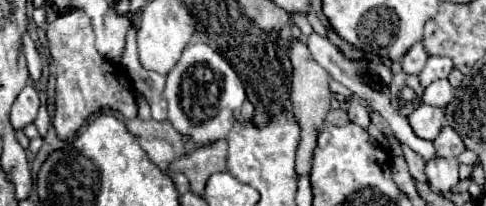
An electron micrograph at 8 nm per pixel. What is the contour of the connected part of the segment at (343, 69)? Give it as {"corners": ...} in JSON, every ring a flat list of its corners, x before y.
{"corners":[[311,33,305,43,307,43,307,47,309,47,313,59,315,59,335,81,339,81,341,85,345,85,347,89,351,89,351,93,353,93,359,101,363,101,367,107,371,107,373,111,379,111,379,115,391,125,395,137,397,137,401,143,405,143,407,147,411,147,411,149,413,149,417,155,421,155,425,161,429,161,431,157,435,157,435,155,433,155,433,143,431,143,431,141,425,141,425,139,419,139,417,135,413,135,413,129,409,127,407,117,397,115,397,111,393,111,393,107,391,107,391,103,389,103,389,83,391,83,393,75,391,75,391,69,389,69,379,57,349,61,335,45,331,45,325,37,321,37,321,35,317,35,317,33]]}

